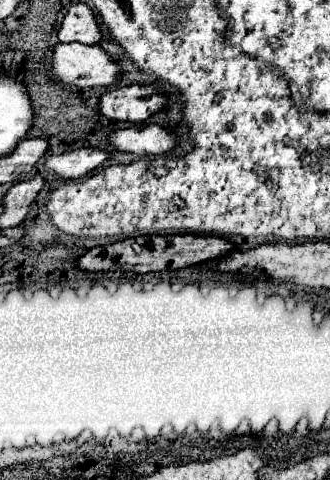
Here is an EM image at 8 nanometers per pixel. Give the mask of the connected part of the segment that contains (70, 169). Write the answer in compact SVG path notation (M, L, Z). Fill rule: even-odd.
M75 149L63 155L47 155L47 169L55 171L63 179L81 179L99 169L109 157L111 153L103 149Z

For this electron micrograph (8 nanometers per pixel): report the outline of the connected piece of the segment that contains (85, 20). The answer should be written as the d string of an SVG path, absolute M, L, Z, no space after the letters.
M77 3L69 7L63 19L63 27L59 31L59 41L81 45L97 45L101 41L101 29L89 5Z

